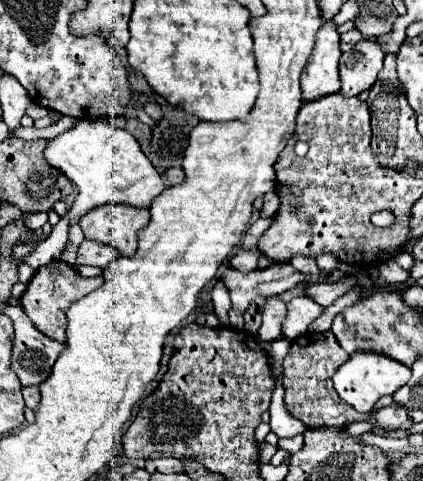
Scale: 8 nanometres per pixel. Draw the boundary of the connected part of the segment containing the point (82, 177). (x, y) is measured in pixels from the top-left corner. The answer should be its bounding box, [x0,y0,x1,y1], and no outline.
[43,121,165,221]

